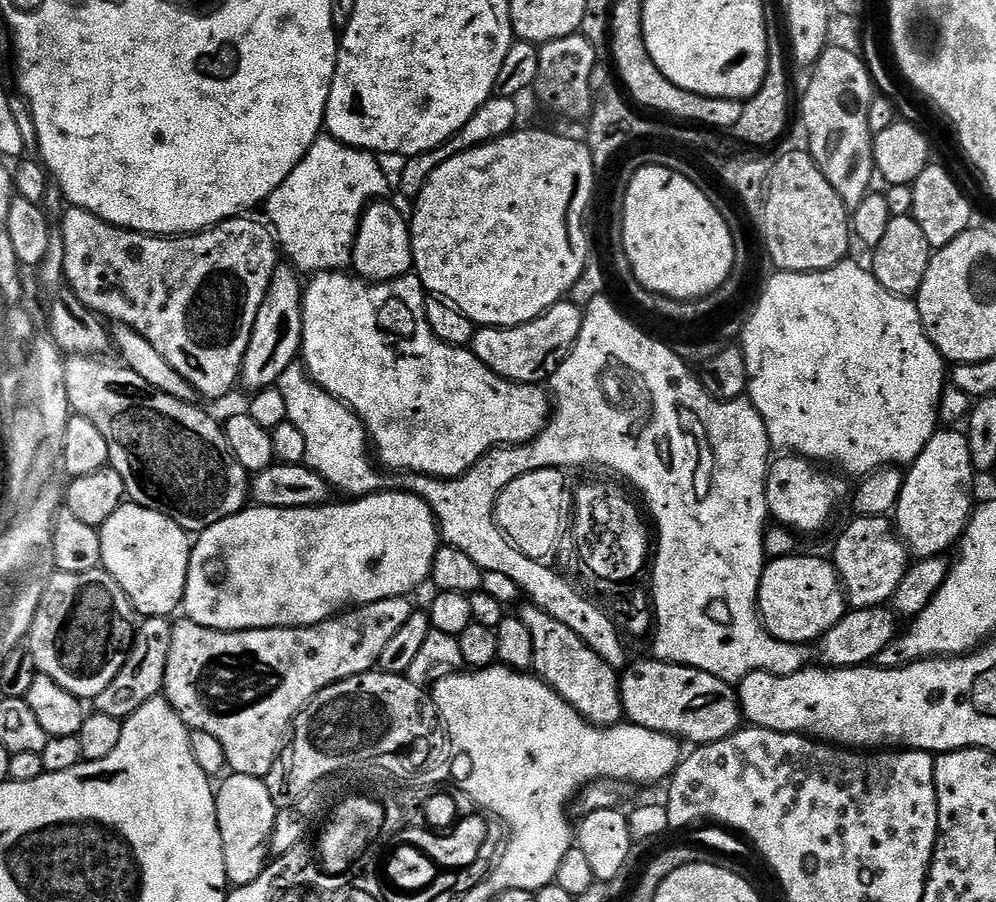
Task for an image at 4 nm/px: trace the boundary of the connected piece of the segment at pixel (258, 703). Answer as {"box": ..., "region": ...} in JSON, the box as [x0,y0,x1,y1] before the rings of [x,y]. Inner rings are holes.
{"box":[164,596,414,778],"region":[[[399,596],[382,602],[359,605],[355,610],[345,610],[337,615],[322,621],[321,624],[306,626],[305,628],[255,628],[249,632],[219,632],[206,626],[198,626],[193,620],[187,618],[177,619],[172,625],[172,637],[170,638],[170,658],[166,658],[166,678],[164,679],[164,699],[170,702],[170,706],[182,718],[182,722],[192,732],[205,732],[218,738],[222,742],[222,750],[226,754],[226,765],[235,774],[246,774],[247,776],[258,776],[267,778],[276,765],[276,759],[286,743],[286,737],[293,727],[296,715],[309,704],[319,692],[334,682],[342,682],[351,676],[357,676],[363,672],[373,671],[379,662],[379,656],[390,638],[398,633],[405,625],[414,611],[411,599]]]}

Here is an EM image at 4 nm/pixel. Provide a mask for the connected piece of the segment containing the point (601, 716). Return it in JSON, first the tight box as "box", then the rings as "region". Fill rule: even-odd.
{"box":[518,603,625,728],"region":[[[525,603],[525,608],[518,612],[519,618],[530,630],[534,642],[534,662],[531,671],[539,676],[556,691],[578,714],[586,717],[591,724],[599,728],[609,728],[612,724],[625,719],[622,698],[620,697],[620,676],[617,669],[611,668],[601,658],[596,649],[586,646],[566,622],[558,622],[546,610],[537,604]]]}

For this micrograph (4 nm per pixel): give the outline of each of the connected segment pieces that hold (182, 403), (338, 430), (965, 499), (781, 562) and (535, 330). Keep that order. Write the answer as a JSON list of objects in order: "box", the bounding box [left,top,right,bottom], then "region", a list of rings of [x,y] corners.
[{"box":[64,356,250,534],"region":[[[68,356],[64,362],[66,394],[68,395],[69,409],[75,415],[90,418],[90,422],[94,422],[94,426],[98,426],[98,431],[102,433],[102,438],[106,438],[106,446],[110,446],[110,454],[108,455],[109,465],[114,470],[118,470],[118,474],[122,474],[122,482],[124,483],[127,499],[140,507],[146,507],[168,515],[189,534],[202,533],[210,526],[214,526],[214,522],[222,522],[226,518],[244,511],[250,500],[250,474],[241,466],[238,458],[234,458],[234,454],[226,442],[223,423],[219,419],[216,421],[206,409],[199,408],[199,403],[191,400],[170,398],[170,394],[162,394],[162,390],[154,390],[154,386],[150,386],[150,382],[145,382],[143,378],[138,378],[138,374],[134,374],[134,370],[125,368],[123,363],[115,363],[111,364],[108,358]]]},{"box":[278,362,385,498],"region":[[[297,362],[289,366],[278,381],[278,387],[282,398],[286,398],[286,410],[288,411],[287,423],[298,426],[302,438],[306,438],[306,458],[304,463],[313,468],[324,481],[328,483],[329,489],[345,492],[345,497],[359,498],[371,496],[373,492],[379,492],[385,487],[381,469],[374,463],[370,455],[370,441],[368,431],[364,424],[356,417],[356,413],[344,403],[343,400],[334,398],[326,390],[312,383],[303,363]]]},{"box":[894,430,978,560],"region":[[[938,430],[926,442],[922,454],[907,469],[902,494],[898,498],[894,509],[894,527],[905,548],[913,557],[925,560],[931,556],[944,556],[947,548],[957,543],[963,537],[968,521],[974,511],[972,504],[972,483],[978,479],[978,473],[972,467],[968,437],[960,430]]]},{"box":[756,556,846,645],"region":[[[777,556],[764,565],[756,606],[764,629],[775,640],[811,645],[824,637],[846,613],[844,588],[831,559],[820,556]]]},{"box":[470,298,584,385],"region":[[[565,298],[525,324],[513,328],[481,327],[472,338],[470,351],[502,378],[516,384],[543,385],[570,354],[574,342],[578,342],[583,321],[584,308]]]}]

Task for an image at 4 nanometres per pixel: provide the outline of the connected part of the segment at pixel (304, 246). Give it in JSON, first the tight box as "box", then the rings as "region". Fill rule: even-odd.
{"box":[264,134,388,276],"region":[[[322,134],[312,143],[302,162],[283,180],[282,185],[268,196],[264,211],[271,222],[269,225],[275,232],[283,255],[285,252],[285,257],[298,272],[312,276],[318,272],[338,272],[349,267],[356,231],[360,228],[364,211],[368,209],[369,203],[387,197],[384,195],[388,192],[388,178],[377,160],[375,153],[352,148],[330,135]]]}

